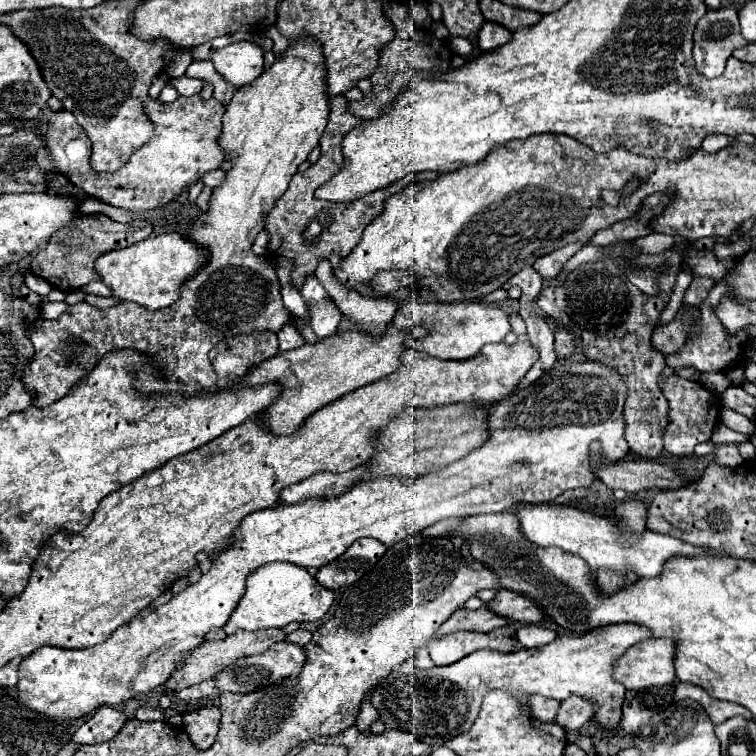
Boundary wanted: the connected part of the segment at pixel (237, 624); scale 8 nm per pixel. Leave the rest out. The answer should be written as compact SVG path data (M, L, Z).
M273 562L259 566L247 576L245 594L241 596L231 618L223 626L225 634L237 630L259 630L259 628L283 628L289 622L311 622L321 620L335 600L335 592L323 588L305 568L287 562Z

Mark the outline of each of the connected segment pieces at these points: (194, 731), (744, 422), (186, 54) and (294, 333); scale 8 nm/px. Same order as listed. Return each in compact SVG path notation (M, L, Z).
M217 706L187 712L183 718L185 732L191 736L193 744L201 750L209 748L215 742L219 734L219 724L221 724L221 712Z
M723 408L723 412L721 412L721 422L735 432L743 432L743 434L753 432L753 424L749 418L745 418L743 414L737 414L733 410L727 410L727 408Z
M181 49L181 52L177 53L175 60L171 62L171 66L165 70L169 78L177 78L184 75L185 70L191 64L192 56L188 49Z
M291 323L285 324L277 336L279 341L279 351L281 352L292 350L305 344L305 340Z

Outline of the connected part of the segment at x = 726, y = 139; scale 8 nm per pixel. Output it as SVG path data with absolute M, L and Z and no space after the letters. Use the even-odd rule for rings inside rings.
M709 134L709 136L703 140L701 148L703 148L705 152L717 152L717 150L721 150L721 148L725 148L725 146L729 146L729 144L733 144L733 142L735 142L735 138L731 138L731 136L725 136L725 134Z

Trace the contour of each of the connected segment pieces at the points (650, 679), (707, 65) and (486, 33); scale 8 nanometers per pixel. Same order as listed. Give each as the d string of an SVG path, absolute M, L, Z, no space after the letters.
M649 638L631 646L615 664L615 680L627 690L667 686L673 682L677 642L671 638Z
M725 6L721 10L707 10L693 34L693 62L697 72L707 78L719 76L731 52L745 44L733 8Z
M485 22L483 28L479 30L479 48L483 52L491 52L501 48L501 44L507 44L511 40L511 32L499 24Z

